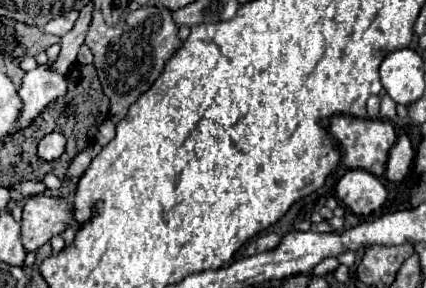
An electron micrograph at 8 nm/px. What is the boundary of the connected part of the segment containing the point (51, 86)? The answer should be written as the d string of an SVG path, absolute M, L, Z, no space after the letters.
M58 45L48 47L46 51L48 63L38 65L34 71L28 71L24 75L22 85L18 89L18 95L24 103L18 121L36 119L44 107L48 107L52 101L56 101L58 97L64 97L64 93L67 93L66 76L52 69L54 61L58 59L58 53L60 53Z

